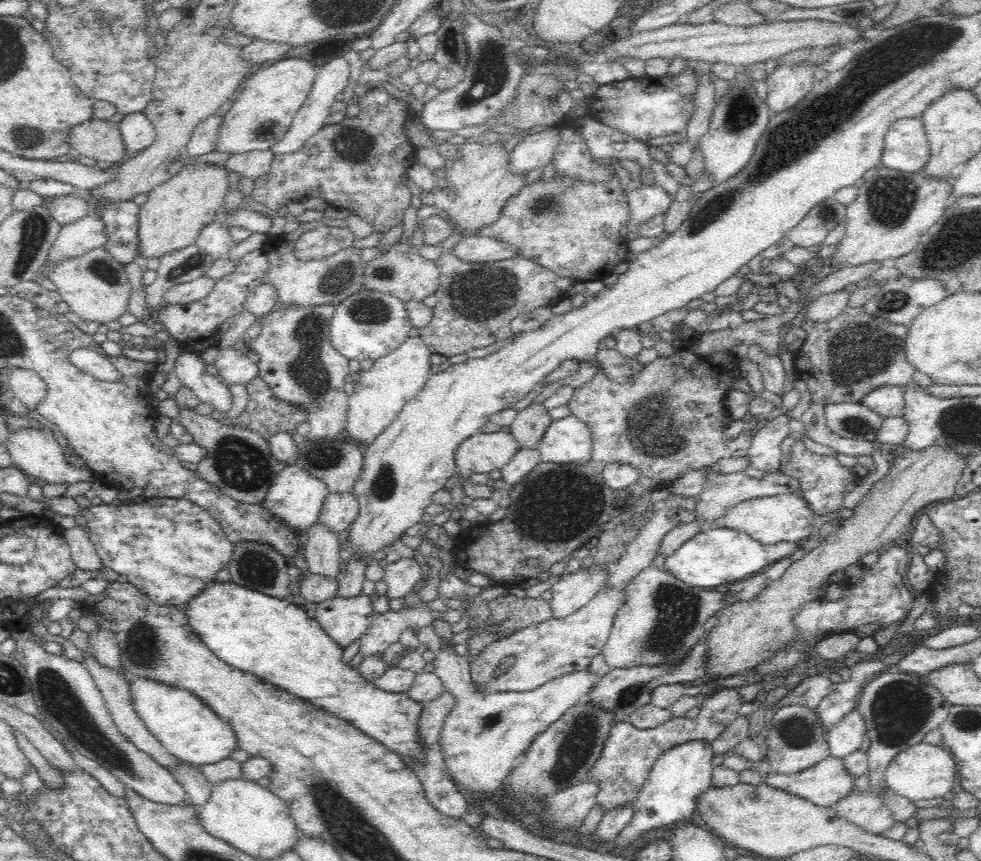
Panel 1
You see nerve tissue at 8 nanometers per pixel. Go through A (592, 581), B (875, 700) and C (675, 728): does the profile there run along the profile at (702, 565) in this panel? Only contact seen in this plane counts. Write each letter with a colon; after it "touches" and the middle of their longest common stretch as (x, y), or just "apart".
A: apart
B: apart
C: apart

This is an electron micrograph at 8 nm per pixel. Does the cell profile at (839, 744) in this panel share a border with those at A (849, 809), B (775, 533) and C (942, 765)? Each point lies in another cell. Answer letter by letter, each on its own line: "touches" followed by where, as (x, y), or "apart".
A: apart
B: apart
C: apart

